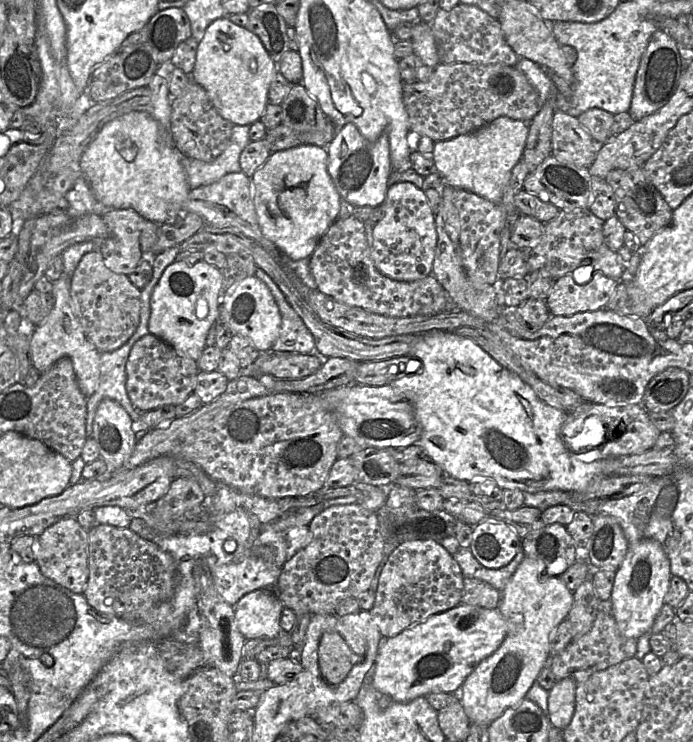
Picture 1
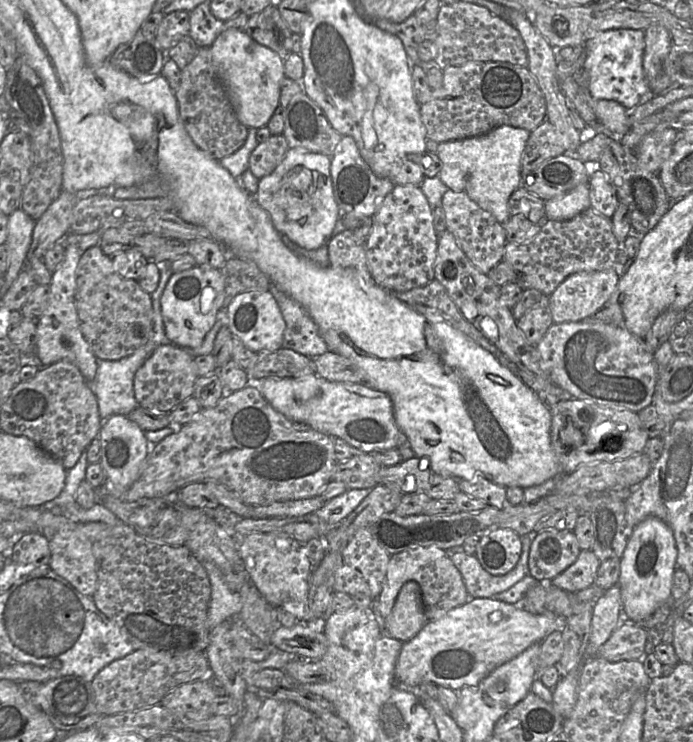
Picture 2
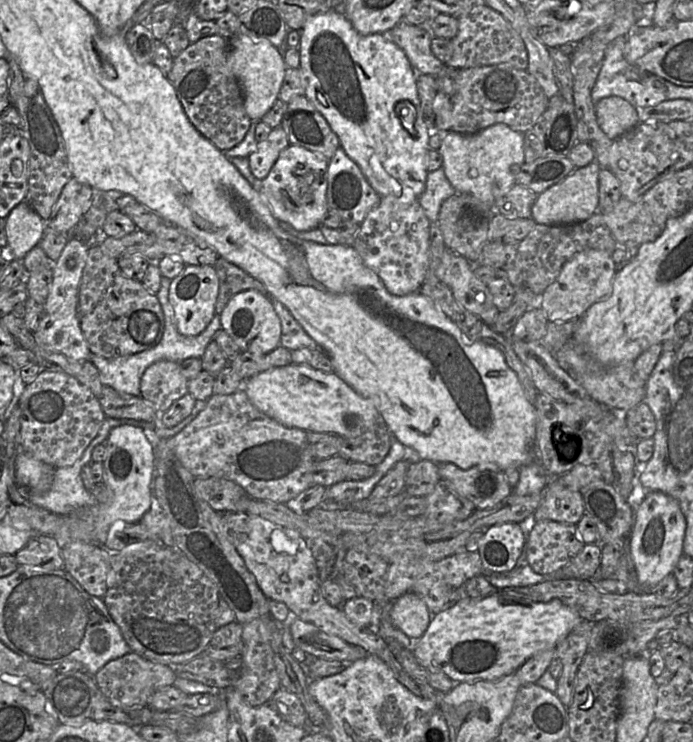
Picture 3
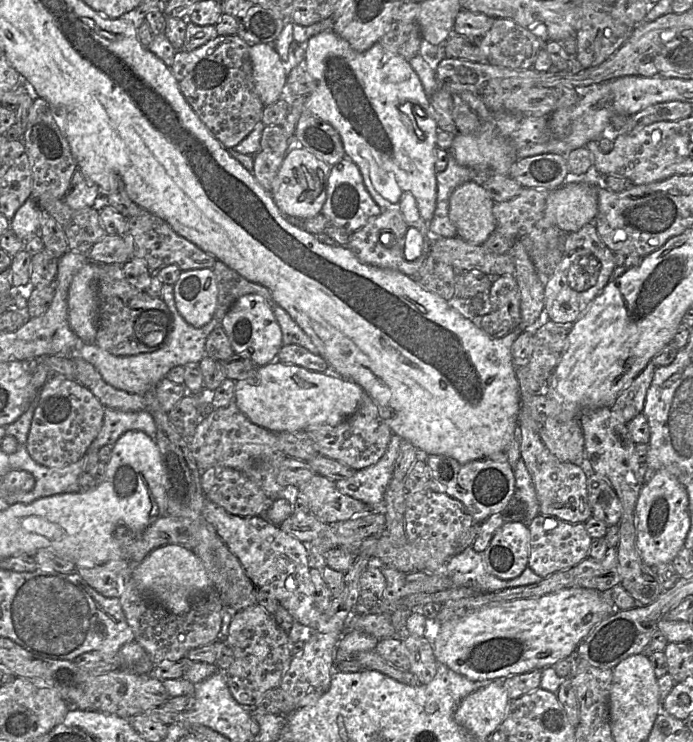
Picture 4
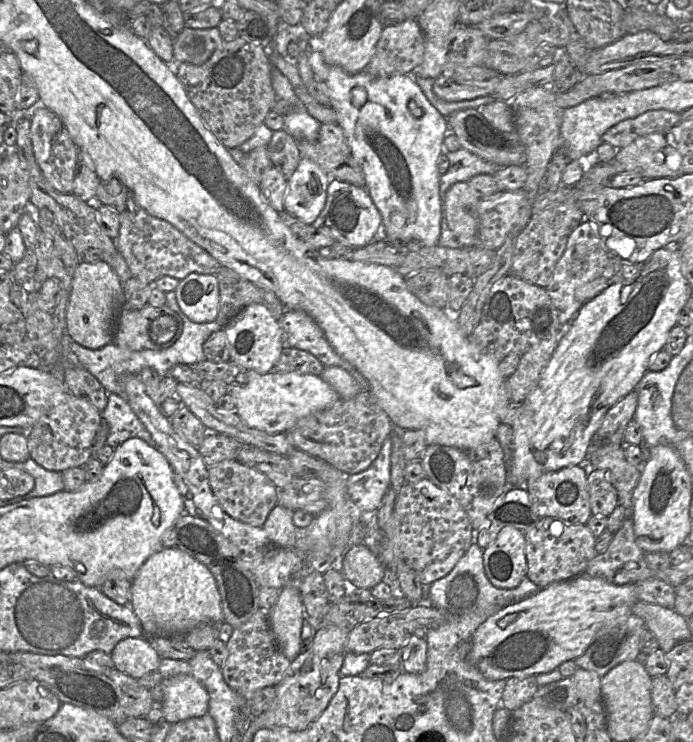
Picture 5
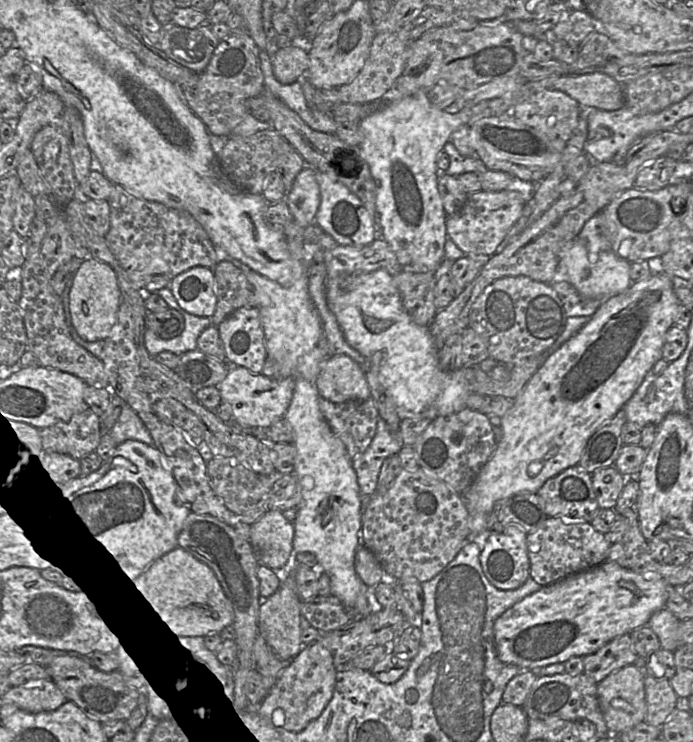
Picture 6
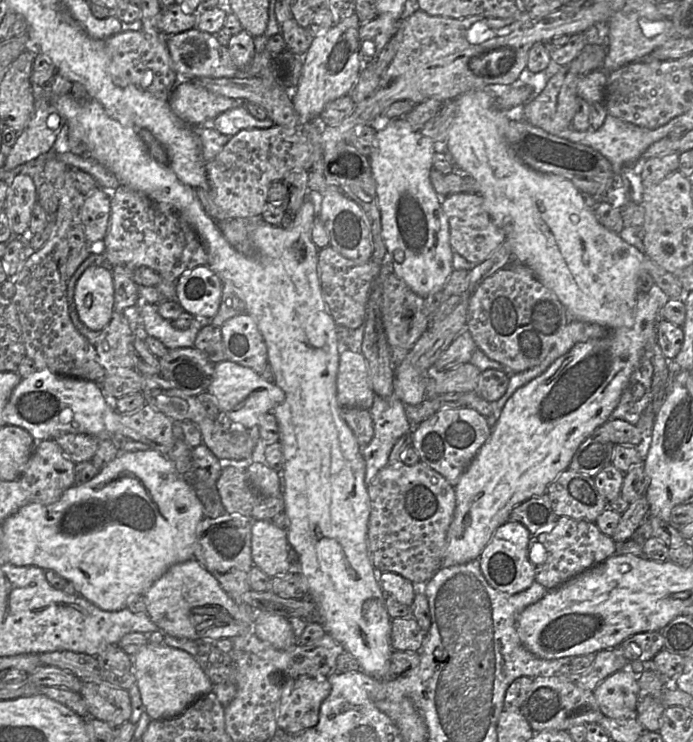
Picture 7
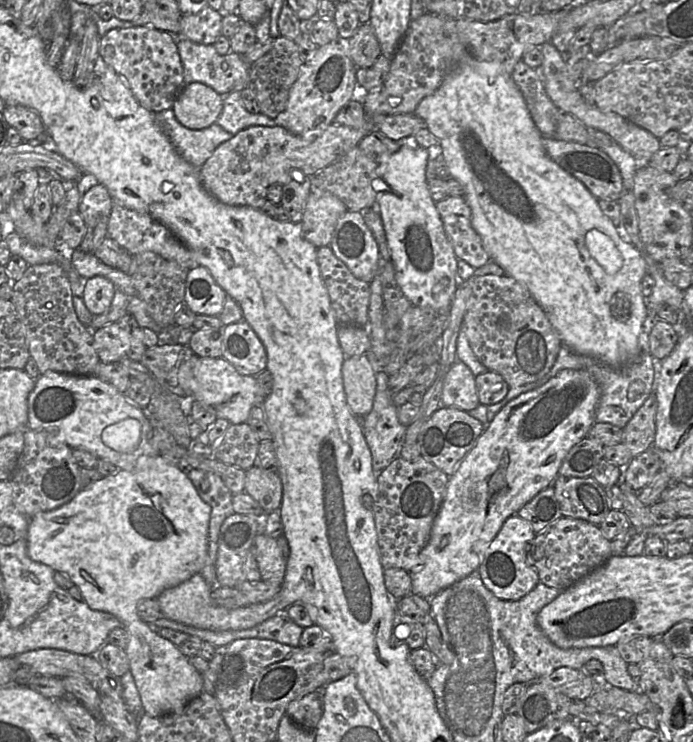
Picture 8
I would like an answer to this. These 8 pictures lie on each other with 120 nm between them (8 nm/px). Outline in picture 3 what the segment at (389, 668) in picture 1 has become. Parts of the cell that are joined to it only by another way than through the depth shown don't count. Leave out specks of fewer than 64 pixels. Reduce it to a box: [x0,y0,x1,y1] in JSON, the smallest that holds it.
[413,595,583,682]

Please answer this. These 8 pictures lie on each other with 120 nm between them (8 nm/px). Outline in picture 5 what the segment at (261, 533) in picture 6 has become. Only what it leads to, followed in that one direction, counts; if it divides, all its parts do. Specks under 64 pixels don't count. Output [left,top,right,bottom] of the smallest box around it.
[262,504,297,548]

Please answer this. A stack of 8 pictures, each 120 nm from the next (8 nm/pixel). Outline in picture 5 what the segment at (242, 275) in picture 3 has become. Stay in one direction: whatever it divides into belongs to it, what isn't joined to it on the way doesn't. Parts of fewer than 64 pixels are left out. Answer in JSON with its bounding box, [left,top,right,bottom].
[215,266,287,326]

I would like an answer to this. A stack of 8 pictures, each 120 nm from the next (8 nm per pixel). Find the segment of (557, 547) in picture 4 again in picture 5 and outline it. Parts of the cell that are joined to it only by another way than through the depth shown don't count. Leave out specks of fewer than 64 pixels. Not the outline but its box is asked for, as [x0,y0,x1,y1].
[526,517,598,589]

